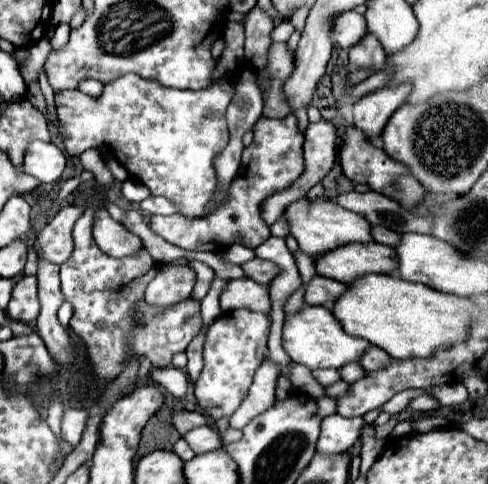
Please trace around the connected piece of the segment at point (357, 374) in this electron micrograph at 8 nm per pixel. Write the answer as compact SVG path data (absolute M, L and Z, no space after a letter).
M359 364L357 366L347 366L345 370L339 370L339 372L341 372L341 378L349 384L353 384L353 382L361 380L361 376L365 376L365 370Z

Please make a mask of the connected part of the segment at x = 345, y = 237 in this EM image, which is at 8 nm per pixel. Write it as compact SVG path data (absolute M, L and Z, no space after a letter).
M297 200L293 202L285 214L283 214L291 226L291 234L297 238L299 248L303 254L307 254L311 260L317 260L319 256L351 244L351 242L359 242L359 244L369 244L373 242L371 238L371 224L361 218L359 214L353 214L341 206L337 206L331 200L323 200L323 202L307 202L307 200Z

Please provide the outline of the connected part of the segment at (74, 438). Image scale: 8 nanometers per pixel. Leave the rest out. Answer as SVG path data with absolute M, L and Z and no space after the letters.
M69 408L69 410L65 410L63 424L61 424L61 438L71 448L75 448L81 442L81 436L83 436L83 430L87 426L87 420L89 420L89 410L87 408L81 408L81 410Z

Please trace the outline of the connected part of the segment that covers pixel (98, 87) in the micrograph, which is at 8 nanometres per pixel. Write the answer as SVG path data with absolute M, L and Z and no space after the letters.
M85 80L85 82L81 82L79 90L81 90L83 94L87 94L87 96L99 98L99 96L101 96L101 92L103 92L103 84L101 84L101 82L97 82L97 80Z

